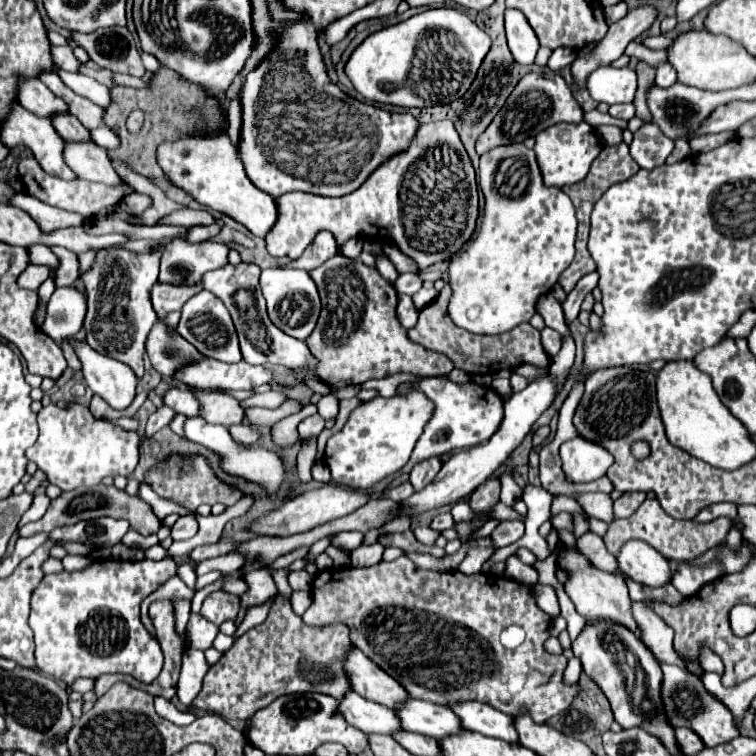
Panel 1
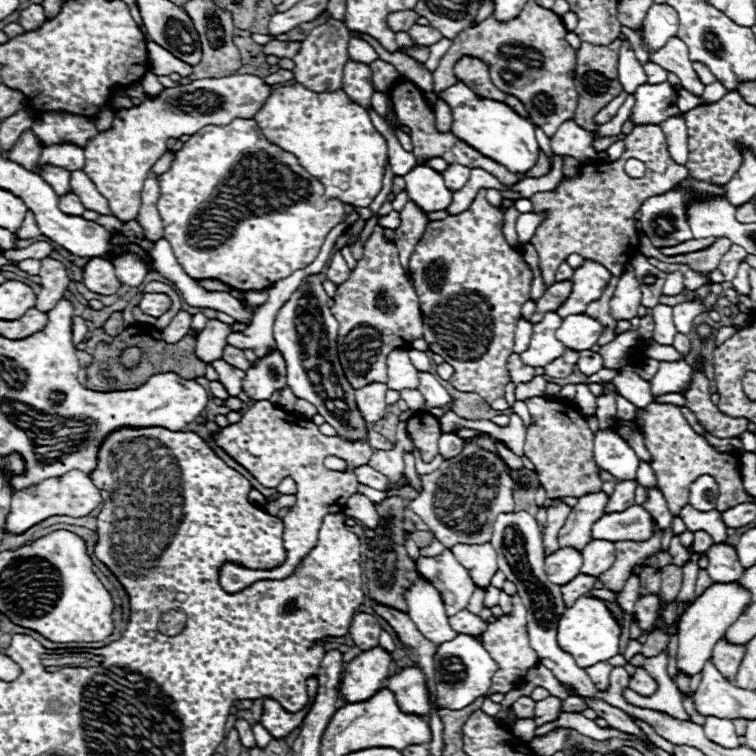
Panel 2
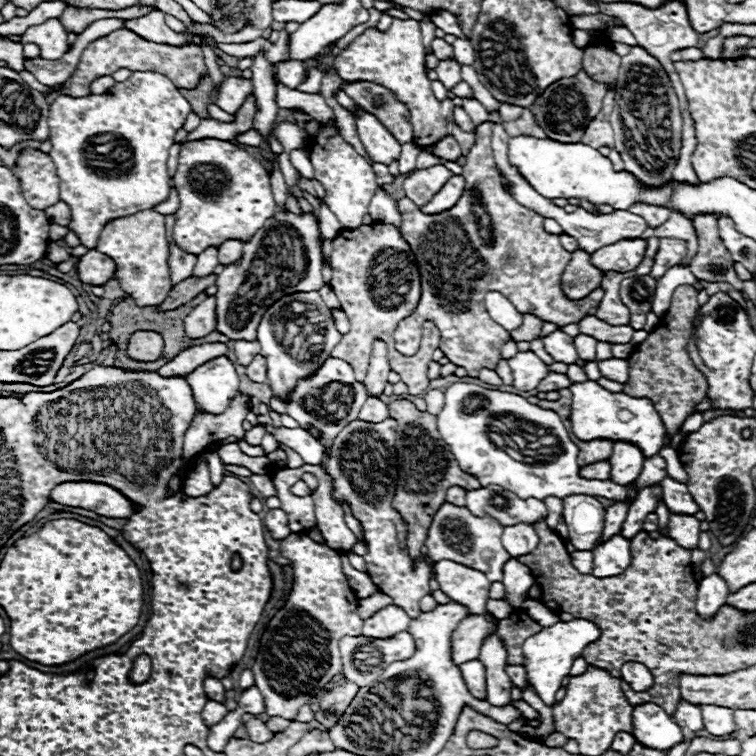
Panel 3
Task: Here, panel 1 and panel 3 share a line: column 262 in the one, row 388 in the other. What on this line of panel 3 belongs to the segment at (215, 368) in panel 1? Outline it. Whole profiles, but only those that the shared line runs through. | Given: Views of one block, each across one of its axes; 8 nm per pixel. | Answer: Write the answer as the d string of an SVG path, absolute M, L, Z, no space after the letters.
M382 340L374 342L372 348L372 356L370 356L370 366L364 378L364 386L366 390L370 390L372 396L378 396L384 392L386 384L388 384L388 372L390 372L390 364L388 364L388 346Z

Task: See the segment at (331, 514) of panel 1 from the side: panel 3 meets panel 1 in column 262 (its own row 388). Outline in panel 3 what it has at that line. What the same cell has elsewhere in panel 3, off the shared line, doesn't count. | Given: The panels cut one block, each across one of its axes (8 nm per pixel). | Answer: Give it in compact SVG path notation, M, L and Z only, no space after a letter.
M518 352L508 360L514 376L514 388L528 392L534 390L542 378L546 378L546 364L534 352Z

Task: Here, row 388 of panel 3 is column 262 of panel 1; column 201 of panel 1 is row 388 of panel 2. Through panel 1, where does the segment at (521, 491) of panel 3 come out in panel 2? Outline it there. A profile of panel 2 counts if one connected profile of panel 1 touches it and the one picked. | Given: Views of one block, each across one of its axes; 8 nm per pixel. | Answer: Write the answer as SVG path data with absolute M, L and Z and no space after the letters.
M418 372L418 390L422 392L428 406L448 406L450 396L432 372Z

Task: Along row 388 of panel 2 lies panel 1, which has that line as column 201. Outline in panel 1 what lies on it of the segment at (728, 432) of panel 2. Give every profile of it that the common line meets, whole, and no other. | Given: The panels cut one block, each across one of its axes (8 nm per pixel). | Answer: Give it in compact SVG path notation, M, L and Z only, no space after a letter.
M278 594L266 622L240 636L228 652L208 670L200 694L190 708L226 716L226 720L248 720L274 698L294 692L322 692L342 698L350 690L342 670L344 654L350 648L344 624L306 626L290 608L288 598Z

